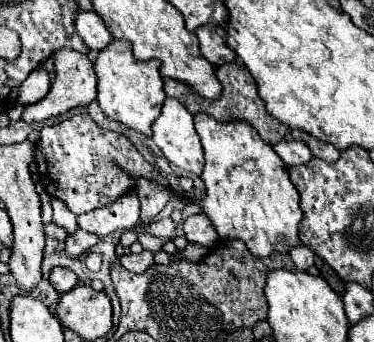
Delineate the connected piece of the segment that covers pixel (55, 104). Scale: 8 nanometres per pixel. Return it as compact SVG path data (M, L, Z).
M61 49L61 51L57 51L53 55L53 61L55 61L55 75L57 75L55 83L51 85L45 99L41 99L41 101L37 101L33 105L27 105L23 109L21 119L25 123L41 123L41 121L45 121L49 117L67 113L73 107L85 107L91 101L95 101L97 77L95 77L95 71L93 71L93 63L87 59L87 55L83 55L79 51L73 51L73 49Z

